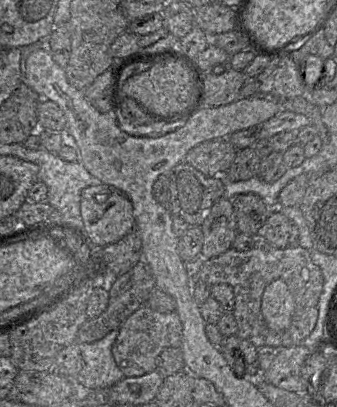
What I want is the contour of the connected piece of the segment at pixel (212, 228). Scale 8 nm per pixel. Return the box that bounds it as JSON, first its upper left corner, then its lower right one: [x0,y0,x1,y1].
[201,198,238,260]

